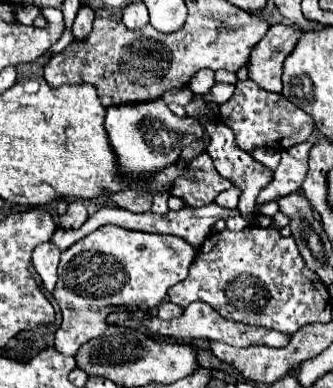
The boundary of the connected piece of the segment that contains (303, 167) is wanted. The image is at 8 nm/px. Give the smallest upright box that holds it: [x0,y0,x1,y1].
[256,141,312,205]

